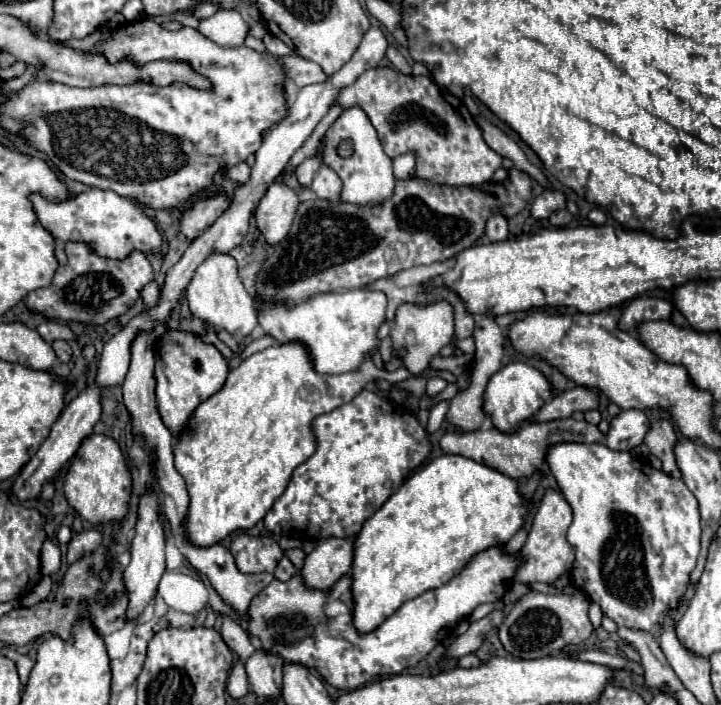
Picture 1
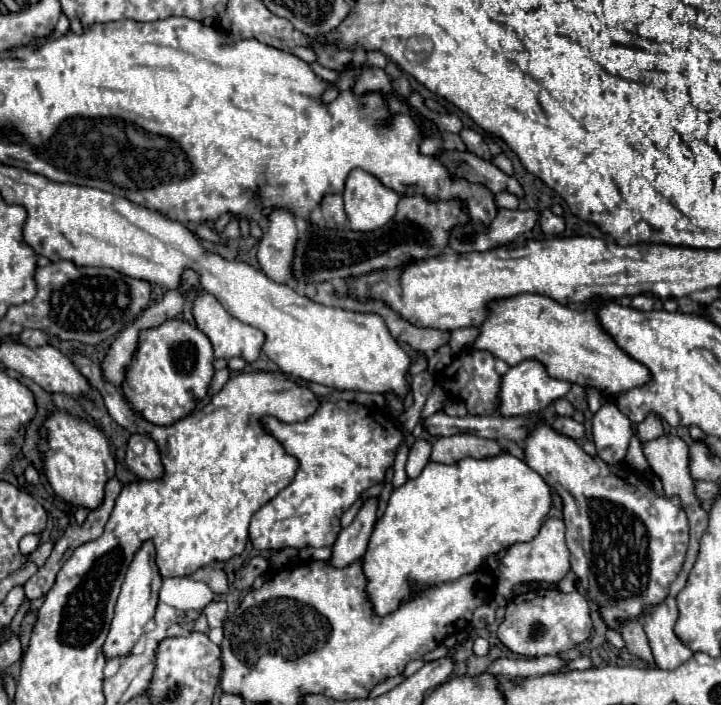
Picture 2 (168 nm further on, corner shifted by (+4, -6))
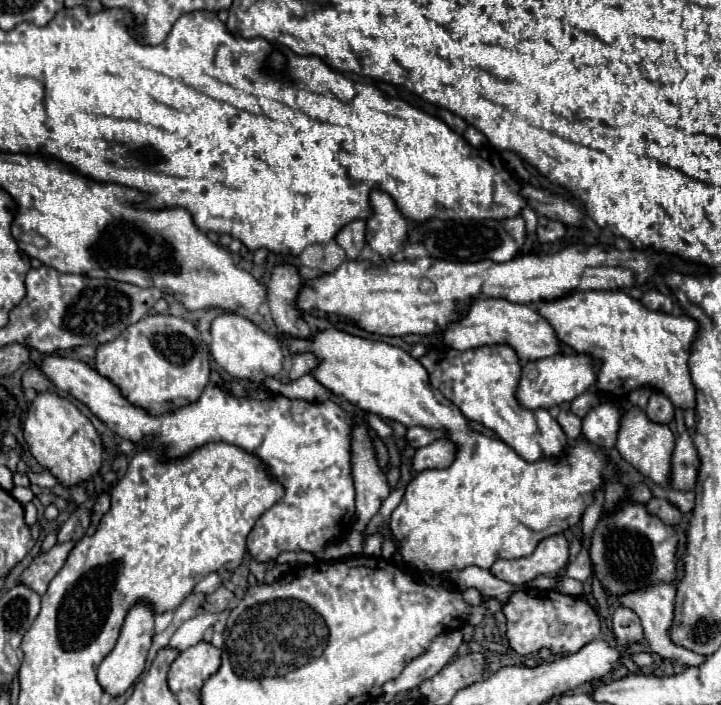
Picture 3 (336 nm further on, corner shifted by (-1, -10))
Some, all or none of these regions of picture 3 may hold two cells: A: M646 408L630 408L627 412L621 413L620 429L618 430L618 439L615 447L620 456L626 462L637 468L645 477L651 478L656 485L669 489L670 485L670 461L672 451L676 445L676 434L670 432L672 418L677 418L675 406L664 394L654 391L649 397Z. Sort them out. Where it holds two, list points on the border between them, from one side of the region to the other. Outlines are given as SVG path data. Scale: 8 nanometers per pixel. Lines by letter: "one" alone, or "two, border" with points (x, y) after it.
A: two, border (643, 409), (645, 415), (653, 421), (669, 425)

